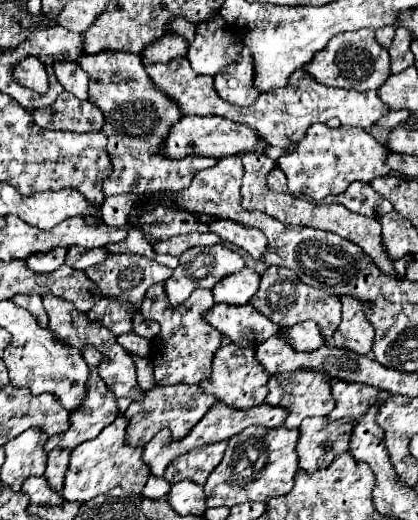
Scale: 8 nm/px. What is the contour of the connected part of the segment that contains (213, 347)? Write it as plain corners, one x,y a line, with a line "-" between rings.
155,283
147,289
141,305
141,313
145,315
145,319
155,319
161,325
161,335
157,335
157,339
151,343
149,353
155,369
155,381
157,385
199,385
203,379
211,377
211,359
221,347
223,337
215,327
209,327
203,317
215,305
213,293
209,289
197,289
185,303
177,307
171,307
165,297
165,283

